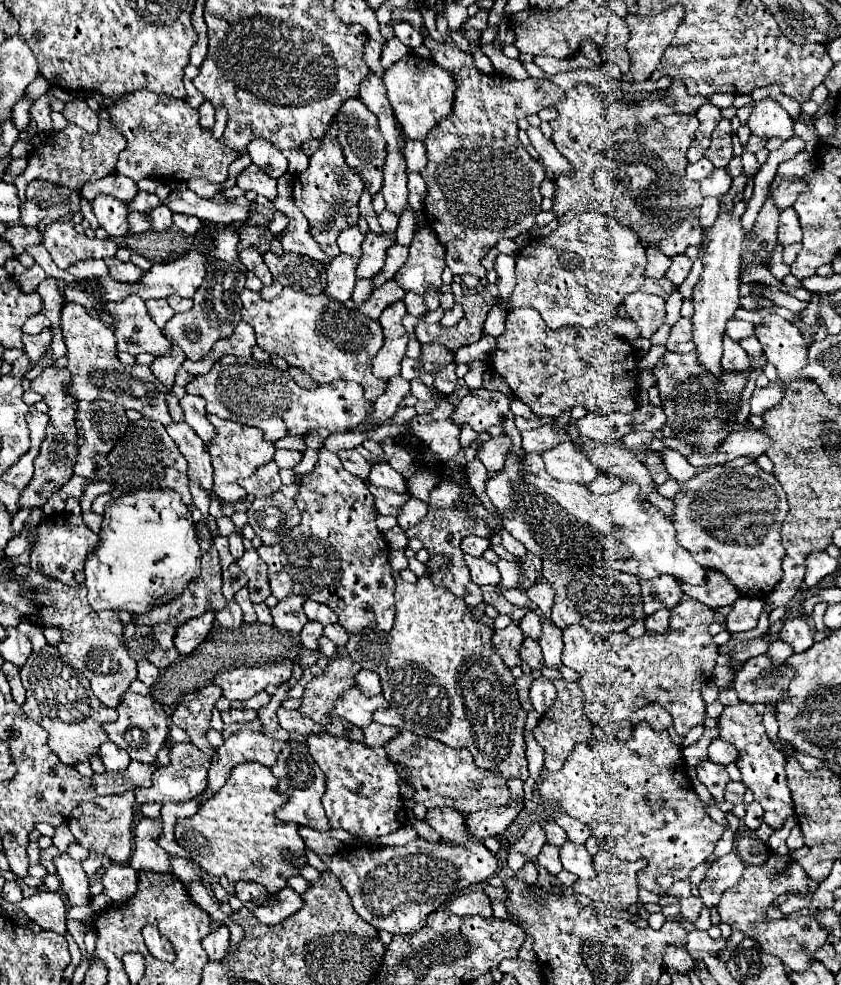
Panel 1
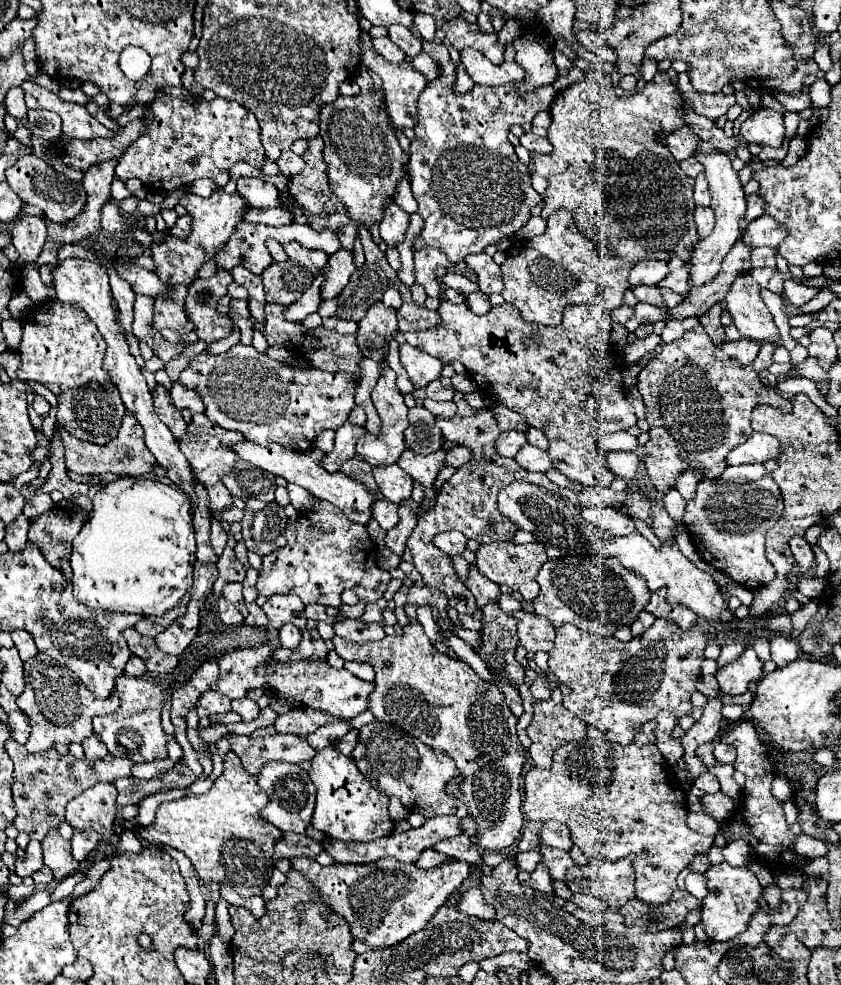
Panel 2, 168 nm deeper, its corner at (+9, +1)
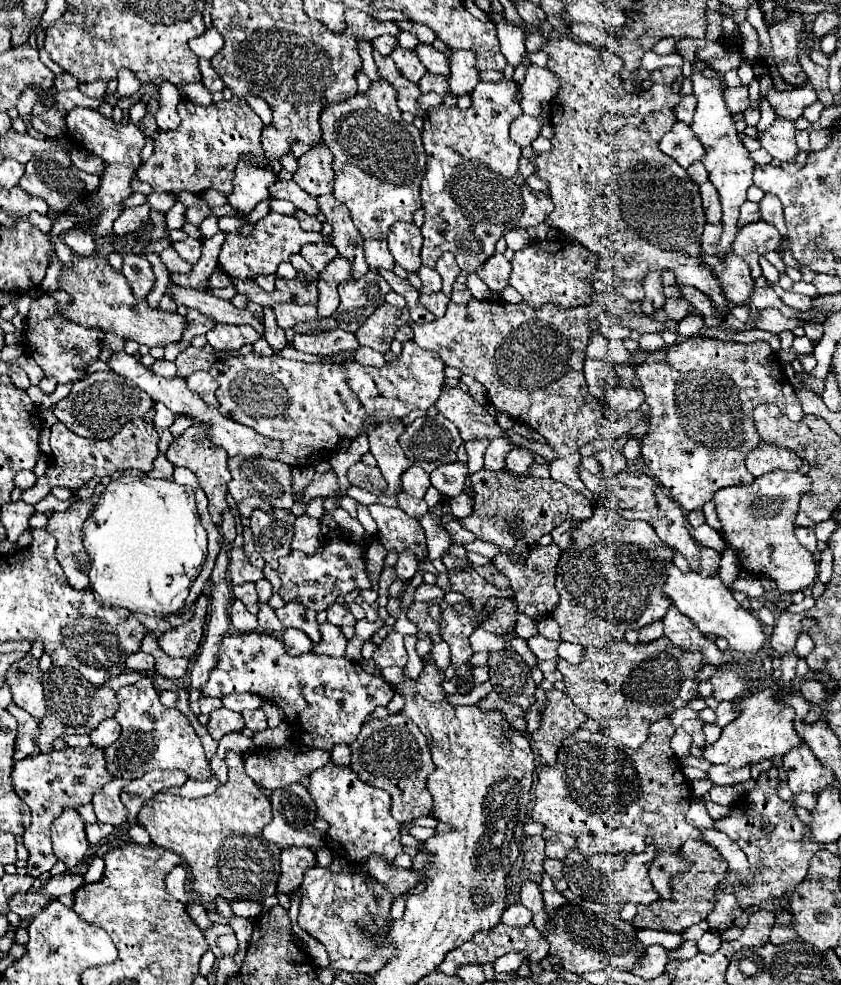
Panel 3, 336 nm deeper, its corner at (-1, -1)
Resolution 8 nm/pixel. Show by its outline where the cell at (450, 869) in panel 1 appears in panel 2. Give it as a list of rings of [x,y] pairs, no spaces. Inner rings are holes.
[[[294,858],[292,868],[310,880],[320,900],[348,922],[352,938],[364,942],[368,950],[390,948],[426,928],[436,910],[444,906],[450,894],[472,874],[470,864],[460,860],[420,870],[416,864],[402,864],[394,858],[382,858],[382,862],[372,866],[320,866],[310,858]]]

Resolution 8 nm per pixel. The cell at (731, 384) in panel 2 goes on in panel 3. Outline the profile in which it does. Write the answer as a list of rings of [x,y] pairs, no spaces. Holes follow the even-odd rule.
[[[706,336],[684,338],[672,346],[664,346],[662,350],[648,354],[646,362],[636,368],[636,378],[642,384],[646,402],[650,404],[650,430],[642,440],[642,460],[668,490],[668,494],[688,512],[702,508],[708,500],[712,500],[718,488],[750,484],[754,480],[744,466],[744,458],[760,442],[752,416],[756,404],[775,402],[790,420],[804,418],[794,386],[782,374],[778,356],[774,356],[770,344],[760,340],[740,344]]]

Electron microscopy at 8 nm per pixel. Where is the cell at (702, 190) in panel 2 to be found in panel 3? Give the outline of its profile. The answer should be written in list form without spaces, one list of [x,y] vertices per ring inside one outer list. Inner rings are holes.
[[[704,182],[700,186],[700,196],[702,196],[702,206],[704,206],[704,214],[706,214],[706,222],[720,222],[722,218],[722,208],[718,204],[718,192],[714,188],[714,184]]]

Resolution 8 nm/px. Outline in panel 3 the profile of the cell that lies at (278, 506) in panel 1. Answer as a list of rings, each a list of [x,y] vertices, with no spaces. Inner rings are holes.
[[[256,508],[250,516],[250,528],[254,532],[256,550],[272,568],[276,568],[278,558],[290,554],[294,526],[284,520],[278,520],[274,514],[262,508]]]

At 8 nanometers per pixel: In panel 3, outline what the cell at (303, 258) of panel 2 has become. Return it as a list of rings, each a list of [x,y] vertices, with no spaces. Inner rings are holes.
[[[306,244],[300,250],[300,254],[320,274],[326,268],[326,264],[338,256],[338,250],[328,244]]]

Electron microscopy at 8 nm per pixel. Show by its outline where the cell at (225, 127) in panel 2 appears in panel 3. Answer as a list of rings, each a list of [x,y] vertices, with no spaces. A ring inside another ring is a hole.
[[[234,96],[232,100],[214,102],[210,106],[196,106],[182,100],[178,114],[182,118],[180,128],[174,132],[158,132],[154,136],[154,152],[150,160],[136,172],[136,178],[148,182],[156,192],[178,194],[180,190],[188,190],[192,194],[200,194],[214,188],[228,194],[232,190],[238,160],[248,156],[250,162],[258,166],[270,166],[260,142],[264,122],[244,98]]]

